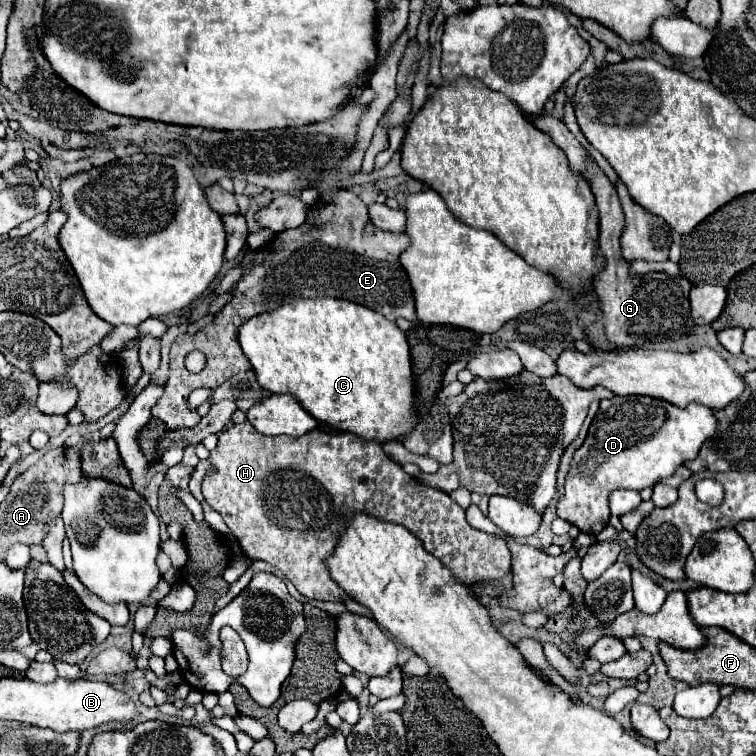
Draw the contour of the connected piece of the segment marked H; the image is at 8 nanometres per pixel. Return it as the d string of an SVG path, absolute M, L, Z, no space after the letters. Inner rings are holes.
M246 422L232 424L220 432L218 446L210 452L208 460L212 462L214 472L202 482L206 502L220 512L226 526L236 534L246 556L280 568L306 598L328 602L352 600L350 594L342 592L342 588L332 582L326 558L332 556L338 538L356 512L408 528L422 542L424 550L436 556L452 572L458 584L472 586L480 580L502 580L512 570L510 550L502 538L470 528L464 510L446 492L418 484L418 480L386 456L382 446L374 440L362 440L348 432L324 434L322 430L314 430L300 438L264 436L250 422Z

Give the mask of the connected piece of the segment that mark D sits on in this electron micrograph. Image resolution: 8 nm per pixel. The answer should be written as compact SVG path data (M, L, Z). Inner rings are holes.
M614 396L610 400L600 402L600 410L594 416L588 436L584 444L576 450L572 458L570 472L566 476L566 492L558 500L558 516L586 534L600 534L604 526L608 526L610 520L610 508L608 508L608 496L614 490L644 490L652 488L656 482L662 482L670 478L678 466L682 466L688 460L694 460L706 440L714 436L716 432L716 416L710 408L702 404L690 404L690 408L678 408L670 402L664 402L660 398L650 396Z

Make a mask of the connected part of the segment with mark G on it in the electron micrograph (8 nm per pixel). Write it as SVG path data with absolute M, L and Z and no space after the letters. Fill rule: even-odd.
M590 160L588 162L588 178L592 186L592 194L600 212L600 236L598 244L604 254L604 266L594 278L594 296L600 302L604 332L610 344L616 350L624 346L636 348L654 348L666 342L676 342L682 336L694 334L694 320L690 316L690 288L692 284L684 278L672 278L664 272L648 272L644 276L630 278L630 266L620 256L620 234L624 226L624 214L618 202L616 188L610 184L606 174Z

